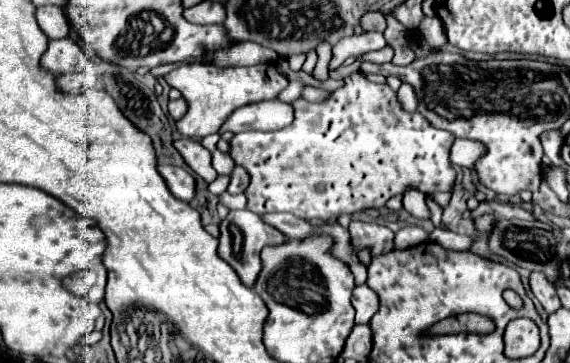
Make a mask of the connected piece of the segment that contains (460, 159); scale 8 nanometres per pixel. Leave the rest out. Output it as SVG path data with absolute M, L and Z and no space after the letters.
M458 138L458 140L454 140L454 146L452 146L452 164L476 172L476 164L484 156L484 152L486 152L484 144L476 142L476 140Z

